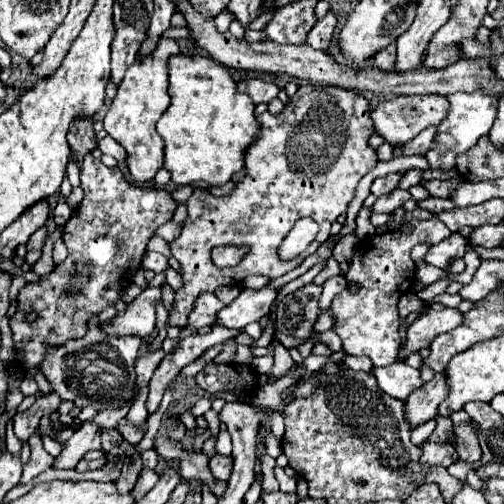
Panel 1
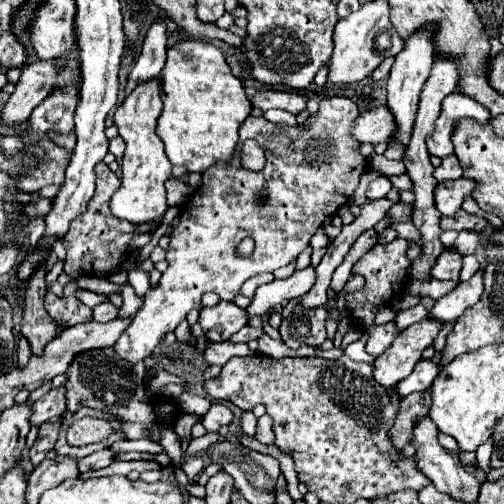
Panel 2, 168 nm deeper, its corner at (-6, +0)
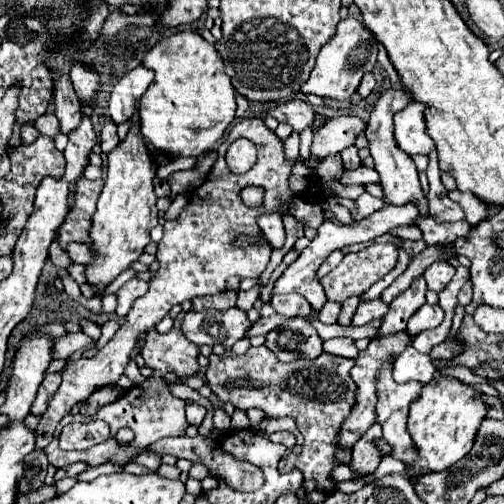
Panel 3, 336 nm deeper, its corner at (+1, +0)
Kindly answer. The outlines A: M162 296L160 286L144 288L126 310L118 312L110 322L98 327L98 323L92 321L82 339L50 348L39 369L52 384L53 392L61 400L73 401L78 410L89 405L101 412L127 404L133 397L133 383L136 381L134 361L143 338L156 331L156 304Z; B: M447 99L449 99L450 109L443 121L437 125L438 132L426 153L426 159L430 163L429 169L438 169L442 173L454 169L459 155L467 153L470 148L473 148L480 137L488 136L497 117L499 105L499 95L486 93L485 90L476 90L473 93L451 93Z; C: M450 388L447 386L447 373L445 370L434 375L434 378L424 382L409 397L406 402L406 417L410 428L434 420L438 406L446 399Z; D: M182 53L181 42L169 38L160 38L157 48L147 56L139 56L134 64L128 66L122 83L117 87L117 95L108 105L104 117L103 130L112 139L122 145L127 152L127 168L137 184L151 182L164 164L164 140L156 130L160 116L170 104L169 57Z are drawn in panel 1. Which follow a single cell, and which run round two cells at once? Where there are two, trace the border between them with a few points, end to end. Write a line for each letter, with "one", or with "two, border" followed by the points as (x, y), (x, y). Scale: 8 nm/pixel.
A: two, border (101, 326), (110, 335), (138, 335), (142, 338)
B: one
C: one
D: one

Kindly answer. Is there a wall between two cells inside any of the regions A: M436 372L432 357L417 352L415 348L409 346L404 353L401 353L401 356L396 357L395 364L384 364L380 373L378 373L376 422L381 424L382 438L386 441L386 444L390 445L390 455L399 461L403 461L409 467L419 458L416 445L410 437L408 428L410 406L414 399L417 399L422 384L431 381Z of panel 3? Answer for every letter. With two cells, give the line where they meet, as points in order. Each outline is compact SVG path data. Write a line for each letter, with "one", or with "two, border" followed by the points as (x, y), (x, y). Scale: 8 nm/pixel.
A: two, border (392, 364), (391, 376), (395, 381), (403, 383), (413, 380), (422, 383)

